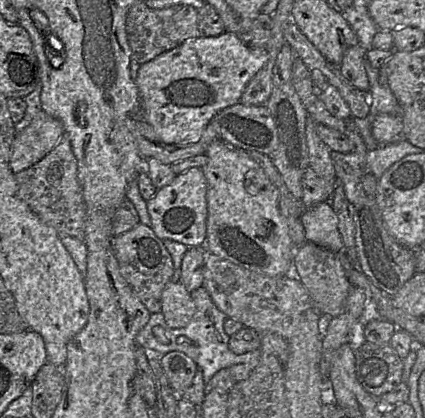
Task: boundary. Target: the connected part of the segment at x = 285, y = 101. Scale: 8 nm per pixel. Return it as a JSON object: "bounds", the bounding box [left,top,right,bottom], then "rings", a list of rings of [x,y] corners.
{"bounds":[265,44,309,200],"rings":[[[284,44],[277,56],[272,79],[272,91],[265,106],[270,111],[278,132],[278,146],[271,159],[279,171],[289,193],[298,200],[302,198],[301,180],[309,168],[309,154],[306,141],[308,113],[295,91],[292,81],[292,64],[295,54],[288,44]]]}

